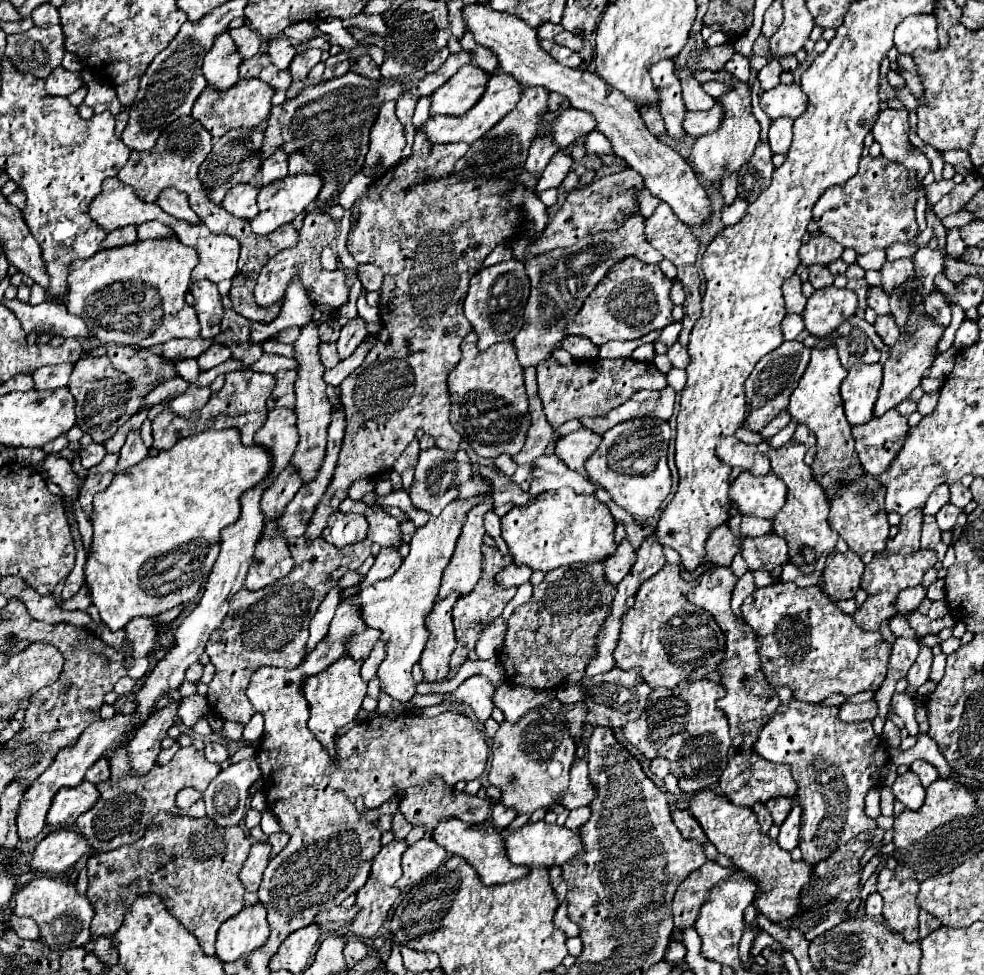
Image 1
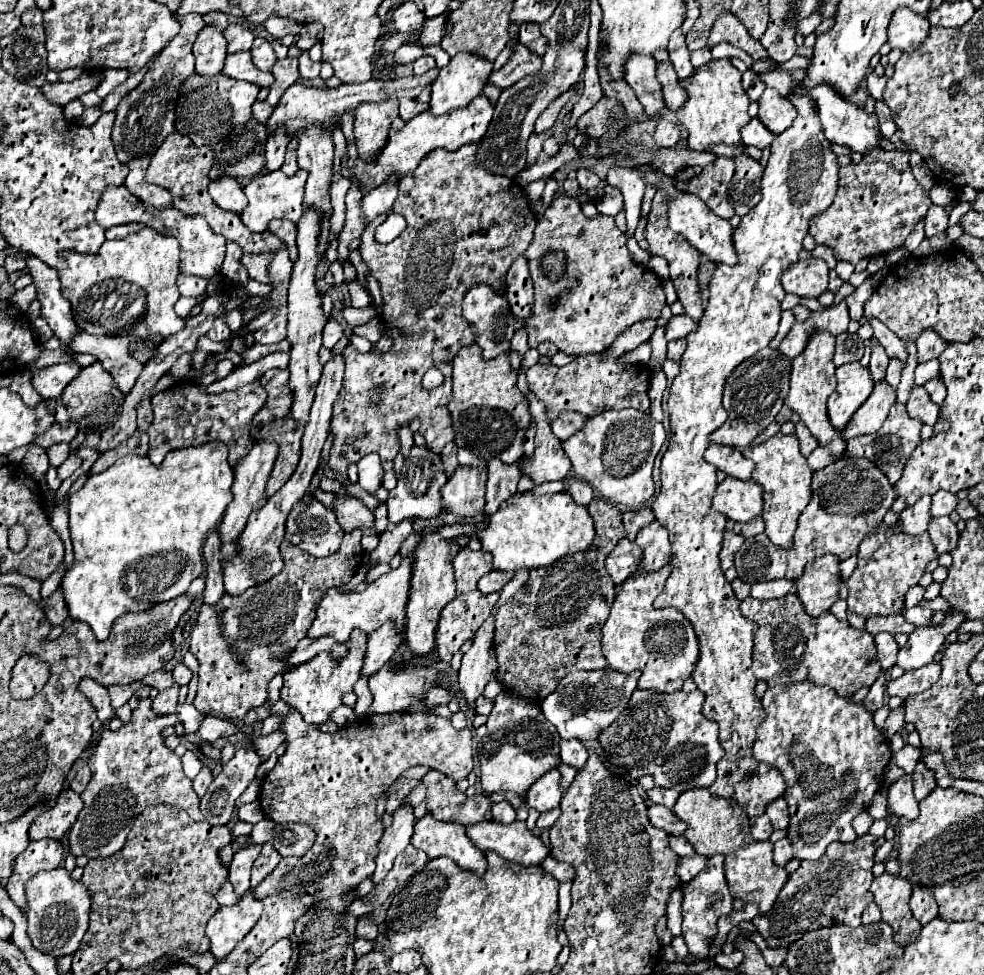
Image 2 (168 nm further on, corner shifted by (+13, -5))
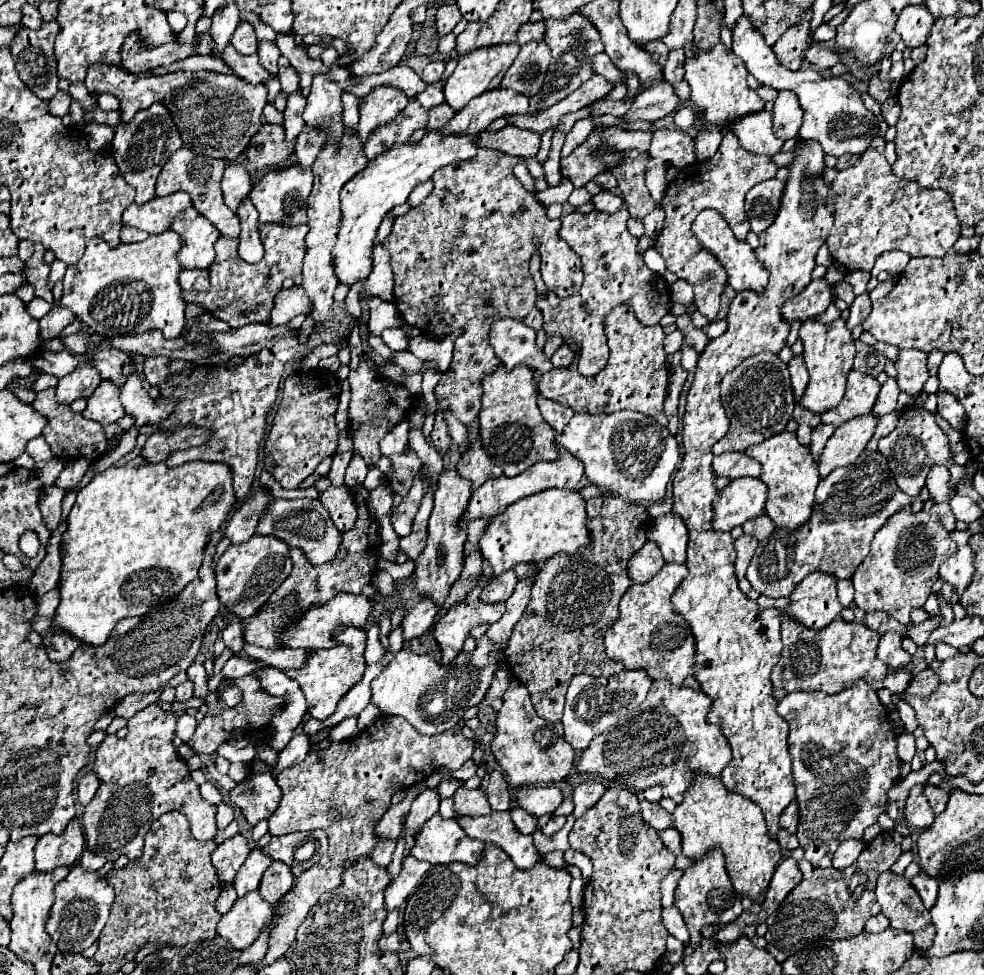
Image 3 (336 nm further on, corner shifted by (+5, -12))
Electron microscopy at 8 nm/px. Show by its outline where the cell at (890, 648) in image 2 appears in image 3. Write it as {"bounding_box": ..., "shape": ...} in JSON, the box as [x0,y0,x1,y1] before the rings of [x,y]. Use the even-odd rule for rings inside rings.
{"bounding_box":[877,633,911,669],"shape":[[[885,633],[885,635],[881,635],[879,647],[877,647],[877,657],[879,657],[885,665],[889,665],[889,667],[893,667],[893,669],[905,667],[905,665],[909,663],[909,659],[911,659],[911,655],[903,651],[901,639],[903,639],[903,637],[897,637],[897,633]]]}

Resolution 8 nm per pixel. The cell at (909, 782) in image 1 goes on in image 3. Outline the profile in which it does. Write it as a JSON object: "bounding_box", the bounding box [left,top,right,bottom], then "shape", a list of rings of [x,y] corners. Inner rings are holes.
{"bounding_box":[905,785,935,829],"shape":[[[917,785],[911,789],[907,797],[907,807],[905,807],[905,823],[909,827],[917,829],[927,829],[935,821],[935,815],[931,811],[931,805],[923,793],[923,785]]]}

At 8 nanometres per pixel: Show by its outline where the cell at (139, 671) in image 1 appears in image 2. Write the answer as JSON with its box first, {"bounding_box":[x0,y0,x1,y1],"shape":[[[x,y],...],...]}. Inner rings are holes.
{"bounding_box":[69,682,203,858],"shape":[[[131,682],[129,686],[135,690],[139,706],[133,710],[133,720],[119,732],[103,730],[101,740],[89,758],[91,780],[81,792],[85,808],[69,830],[69,850],[73,856],[105,858],[115,854],[125,844],[137,814],[153,804],[183,808],[195,822],[203,820],[193,782],[185,776],[181,758],[165,746],[161,736],[161,730],[171,722],[177,722],[177,716],[155,716],[149,698],[151,686],[147,688],[143,682]]]}

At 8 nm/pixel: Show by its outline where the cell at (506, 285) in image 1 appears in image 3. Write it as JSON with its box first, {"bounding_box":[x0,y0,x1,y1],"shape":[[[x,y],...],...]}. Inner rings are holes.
{"bounding_box":[489,317,553,373],"shape":[[[507,317],[493,321],[489,339],[495,355],[503,361],[505,369],[513,369],[519,363],[539,369],[543,373],[553,368],[551,361],[543,355],[543,349],[535,343],[535,331],[523,321]]]}

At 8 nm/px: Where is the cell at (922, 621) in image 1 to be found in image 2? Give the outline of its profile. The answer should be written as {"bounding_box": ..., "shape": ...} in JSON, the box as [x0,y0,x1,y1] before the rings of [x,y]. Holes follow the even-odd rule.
{"bounding_box":[865,614,917,634],"shape":[[[895,614],[895,616],[873,616],[867,620],[865,630],[869,634],[877,634],[877,632],[889,632],[889,634],[897,634],[897,632],[905,632],[911,634],[917,626],[907,622],[903,614]]]}

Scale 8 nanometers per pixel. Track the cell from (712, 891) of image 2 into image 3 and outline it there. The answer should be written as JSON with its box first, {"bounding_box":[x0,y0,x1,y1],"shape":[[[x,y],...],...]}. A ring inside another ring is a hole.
{"bounding_box":[675,849,741,947],"shape":[[[711,849],[707,857],[693,861],[693,865],[683,873],[683,877],[677,883],[677,893],[675,893],[675,905],[683,915],[683,921],[689,929],[691,935],[691,947],[697,947],[701,941],[701,927],[705,923],[717,923],[717,925],[727,925],[733,923],[741,913],[741,897],[733,889],[727,869],[725,869],[725,857],[719,849]]]}

